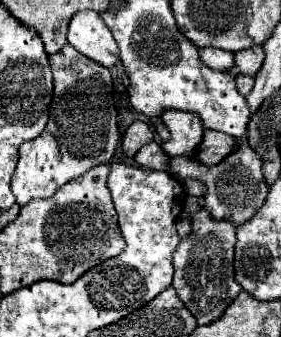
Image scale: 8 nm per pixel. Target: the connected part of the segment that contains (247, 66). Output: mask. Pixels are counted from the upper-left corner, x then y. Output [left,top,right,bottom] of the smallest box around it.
[235,45,265,77]

